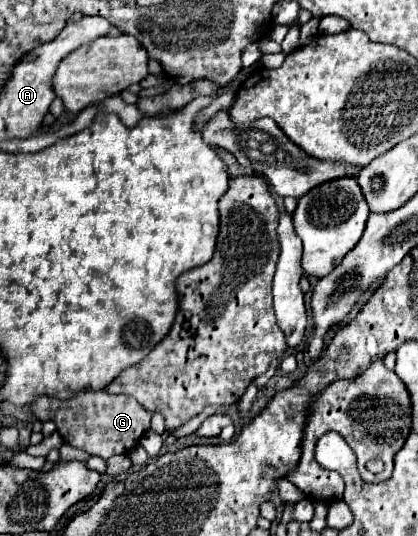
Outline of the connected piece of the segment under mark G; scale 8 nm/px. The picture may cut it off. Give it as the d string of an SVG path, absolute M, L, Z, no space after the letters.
M105 389L81 391L69 399L39 397L31 405L31 411L37 415L39 421L47 421L47 419L55 421L57 431L67 443L87 451L89 455L99 455L103 459L129 453L135 445L139 445L143 433L149 429L153 415L135 397L111 395Z

